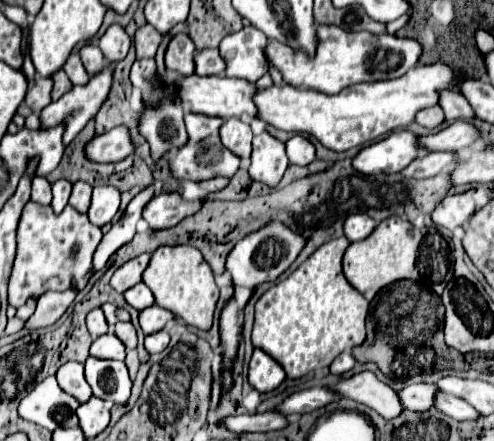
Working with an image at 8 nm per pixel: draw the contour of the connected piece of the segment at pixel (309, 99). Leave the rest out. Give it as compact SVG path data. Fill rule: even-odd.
M419 65L409 69L397 81L377 81L351 85L337 95L325 95L311 89L297 89L291 85L269 87L257 91L253 103L257 105L257 117L267 125L273 125L281 131L307 133L319 139L327 149L347 151L351 147L361 147L377 141L379 137L407 127L419 109L433 107L437 103L439 89L459 91L457 73L447 65Z

